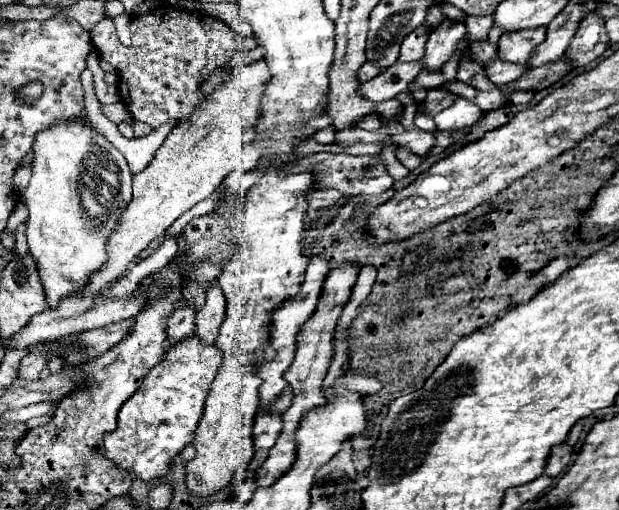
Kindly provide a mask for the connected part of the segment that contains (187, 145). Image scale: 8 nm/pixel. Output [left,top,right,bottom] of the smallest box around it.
[78,60,272,294]

